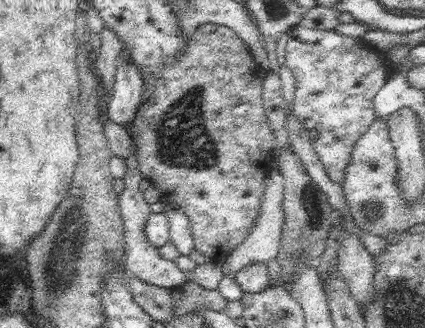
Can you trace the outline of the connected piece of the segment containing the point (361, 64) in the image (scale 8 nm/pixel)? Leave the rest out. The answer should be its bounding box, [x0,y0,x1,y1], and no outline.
[285,24,393,183]

